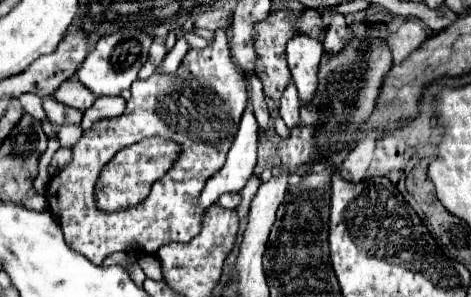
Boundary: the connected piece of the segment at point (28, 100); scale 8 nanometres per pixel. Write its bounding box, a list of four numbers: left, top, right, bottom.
[18,93,46,119]

